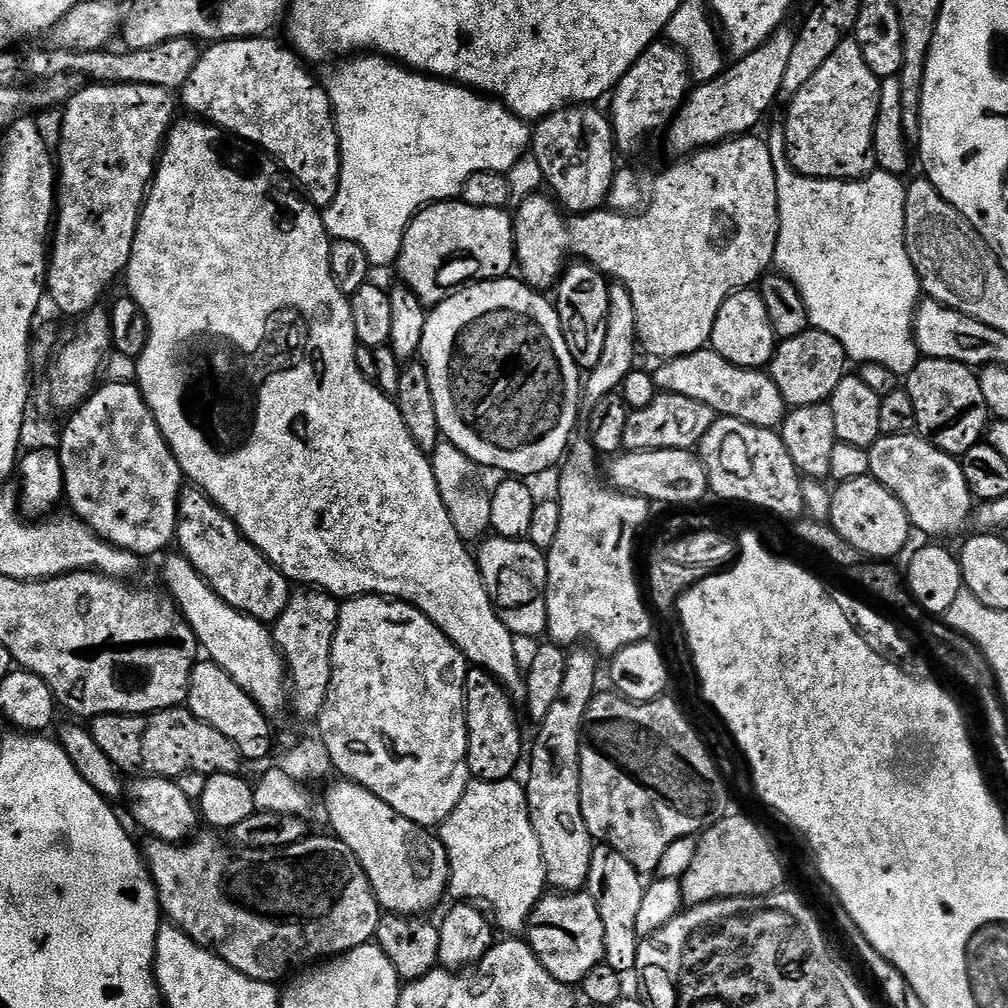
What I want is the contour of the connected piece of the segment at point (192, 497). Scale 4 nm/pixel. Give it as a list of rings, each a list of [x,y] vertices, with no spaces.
[[[188,486],[180,493],[178,518],[176,519],[175,543],[180,543],[179,551],[202,574],[202,578],[234,610],[253,616],[255,620],[275,622],[286,610],[290,595],[290,581],[260,553],[249,540],[240,533],[240,527],[229,518],[217,504],[213,504],[207,494],[195,486]]]

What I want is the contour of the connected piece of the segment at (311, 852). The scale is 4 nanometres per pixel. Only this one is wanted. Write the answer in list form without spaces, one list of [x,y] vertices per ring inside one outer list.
[[[312,834],[287,848],[240,848],[236,852],[238,853],[237,856],[232,856],[231,850],[233,851],[233,849],[227,843],[224,845],[216,837],[219,835],[208,835],[212,836],[197,835],[191,842],[181,842],[178,844],[171,844],[165,840],[152,838],[147,841],[149,843],[148,845],[143,845],[142,855],[147,863],[148,873],[152,876],[152,881],[156,884],[163,915],[171,923],[175,924],[176,927],[182,929],[195,944],[201,944],[209,952],[215,952],[217,956],[224,959],[234,970],[238,970],[255,980],[280,982],[280,979],[283,981],[285,978],[291,977],[297,970],[303,969],[313,962],[320,962],[325,958],[331,958],[333,956],[341,956],[344,952],[349,952],[358,946],[369,943],[375,937],[378,930],[378,922],[382,915],[380,903],[376,901],[376,895],[372,892],[370,882],[358,862],[358,858],[354,858],[352,851],[341,840],[336,839],[335,835],[315,836],[315,834]]]

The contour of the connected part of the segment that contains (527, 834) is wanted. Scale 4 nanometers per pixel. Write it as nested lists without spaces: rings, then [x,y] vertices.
[[[516,778],[498,782],[472,780],[466,794],[462,794],[462,802],[458,802],[458,806],[454,806],[452,813],[439,825],[438,835],[448,855],[448,892],[456,895],[457,901],[475,902],[487,909],[495,927],[499,931],[501,928],[504,934],[523,933],[534,906],[546,892],[542,846],[538,846],[538,834],[534,834],[528,813],[525,785],[521,781],[519,784]]]

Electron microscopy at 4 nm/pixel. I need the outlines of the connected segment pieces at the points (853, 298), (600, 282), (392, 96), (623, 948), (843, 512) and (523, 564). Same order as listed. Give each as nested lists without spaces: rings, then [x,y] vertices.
[[[783,139],[771,141],[768,149],[778,182],[780,211],[775,271],[794,282],[798,294],[802,294],[809,325],[830,334],[830,338],[838,338],[849,361],[857,365],[878,362],[878,366],[894,370],[896,376],[907,378],[918,359],[914,321],[922,289],[904,241],[908,193],[905,181],[877,170],[863,180],[845,180],[839,186],[830,186],[827,180],[816,180],[813,176],[795,172],[788,161]]]
[[[572,262],[564,269],[564,275],[555,285],[554,303],[556,313],[562,326],[562,334],[566,338],[566,346],[570,346],[570,354],[581,370],[590,370],[598,366],[598,358],[602,358],[602,349],[606,342],[606,326],[610,314],[610,281],[603,272],[593,264]]]
[[[356,54],[337,64],[326,87],[340,143],[340,181],[334,202],[322,212],[324,230],[332,240],[358,242],[366,250],[369,265],[395,265],[408,223],[421,208],[455,201],[466,178],[479,172],[506,174],[529,151],[529,125],[495,98],[485,98],[462,84],[414,72],[379,54]]]
[[[607,846],[593,847],[586,890],[596,900],[598,914],[602,914],[604,963],[622,974],[635,969],[640,949],[641,937],[636,935],[635,927],[646,887],[645,881],[640,880],[643,880],[641,873],[636,872],[618,850]]]
[[[871,474],[835,485],[830,506],[830,523],[834,530],[838,530],[838,534],[842,534],[842,538],[846,538],[846,542],[850,542],[850,546],[854,546],[854,550],[860,552],[861,557],[871,558],[876,562],[888,562],[896,558],[892,556],[898,555],[907,546],[908,535],[913,535],[914,532],[902,502],[898,502],[898,498],[894,498],[894,494],[890,494],[890,490],[886,490],[886,486],[879,484]]]
[[[493,535],[479,545],[480,577],[496,616],[512,631],[513,637],[544,636],[548,631],[546,590],[548,589],[548,558],[538,546],[526,538],[511,540]]]

